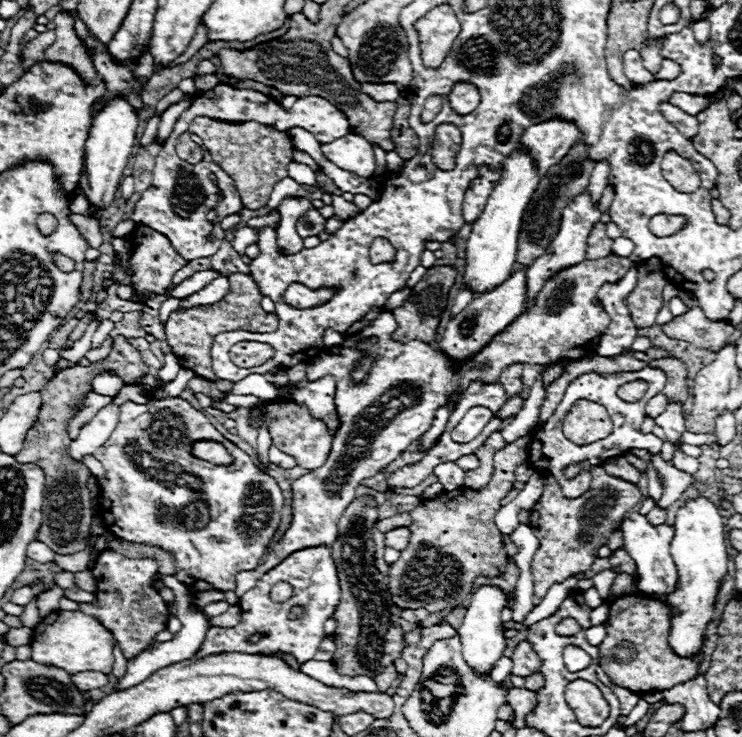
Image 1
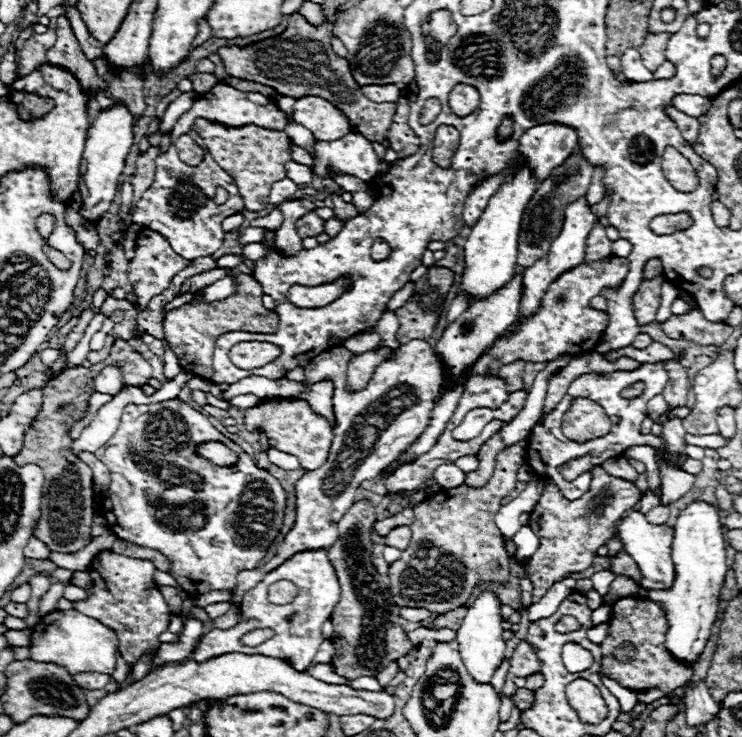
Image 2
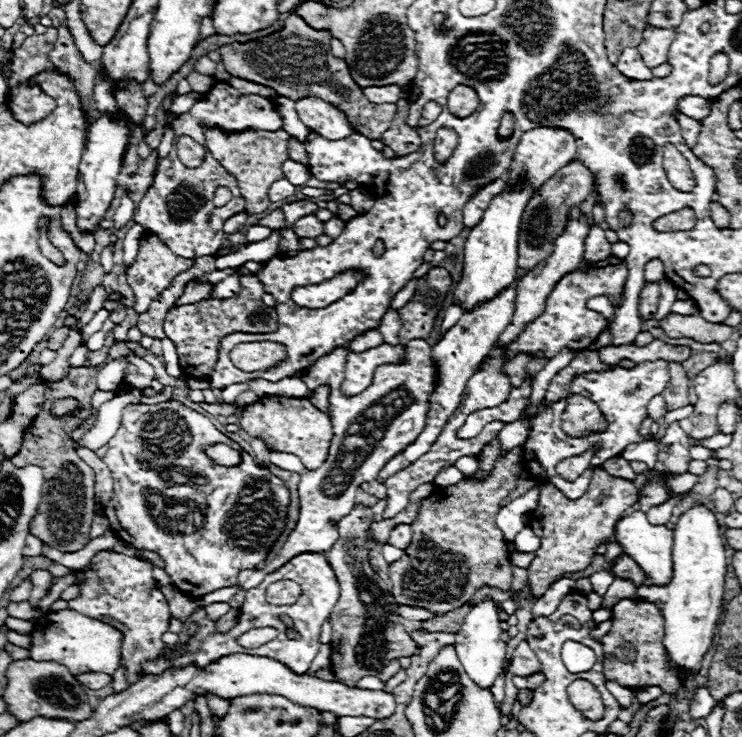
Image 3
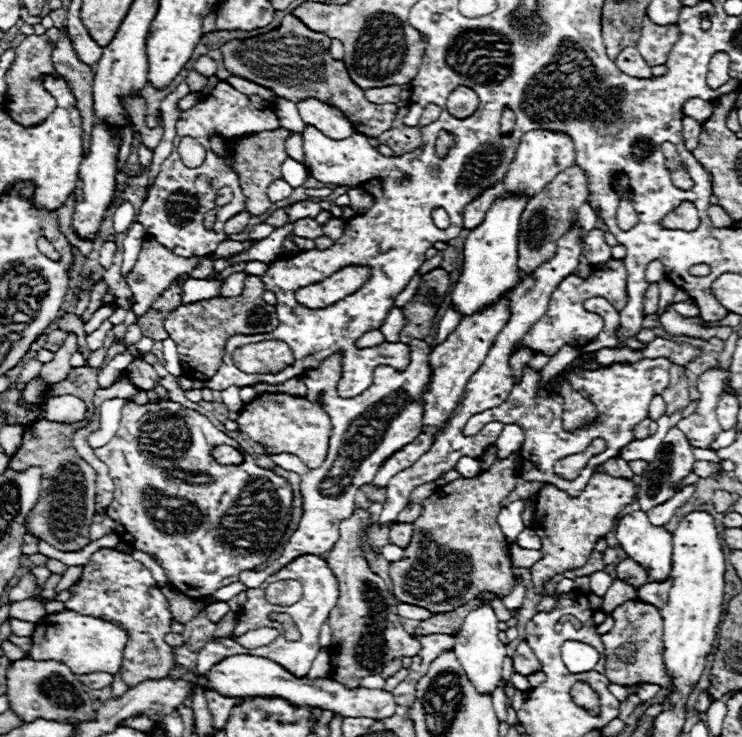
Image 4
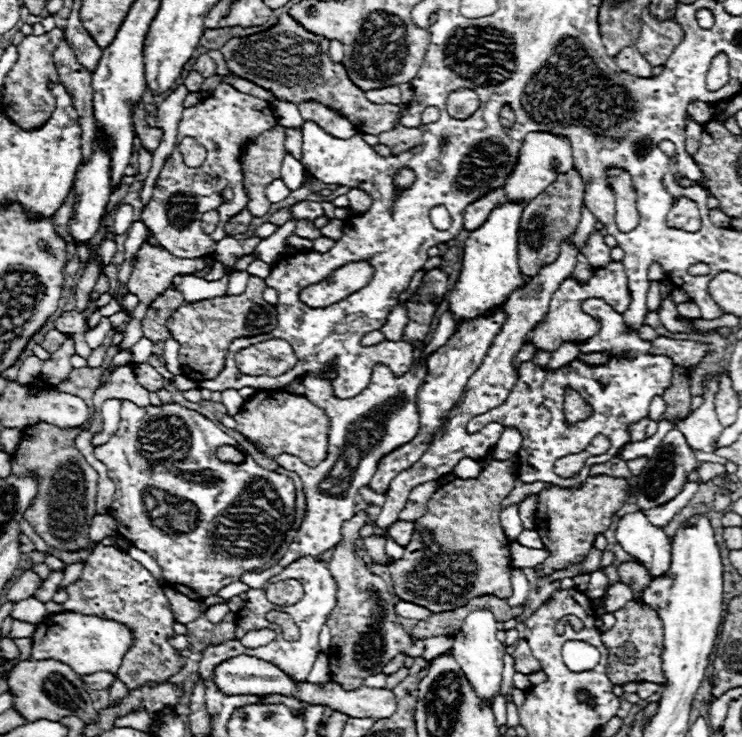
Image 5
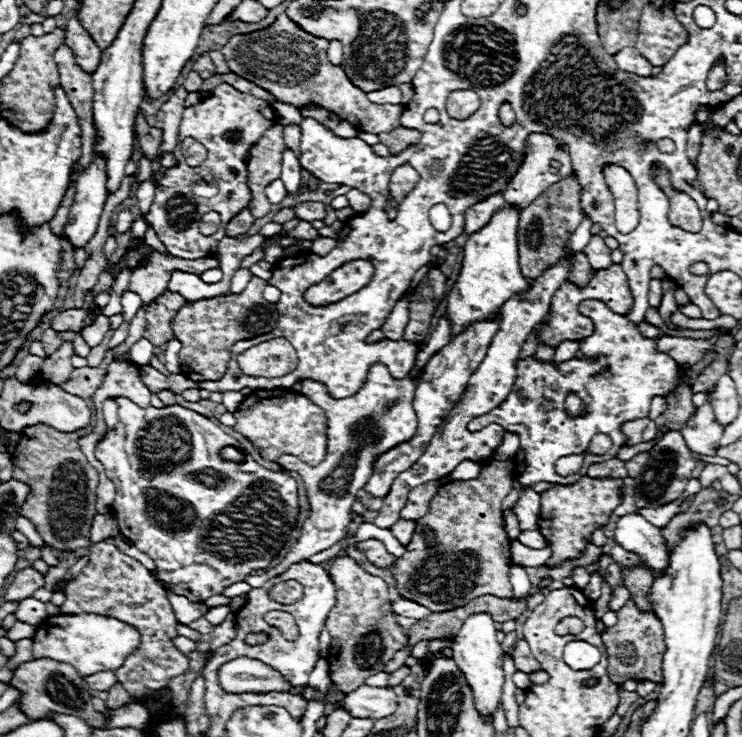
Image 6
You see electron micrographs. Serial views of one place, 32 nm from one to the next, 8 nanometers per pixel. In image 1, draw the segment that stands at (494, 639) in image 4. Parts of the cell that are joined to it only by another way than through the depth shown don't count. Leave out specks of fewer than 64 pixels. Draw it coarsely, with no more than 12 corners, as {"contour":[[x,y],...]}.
{"contour":[[500,588],[472,594],[458,628],[462,656],[490,676],[504,656]]}

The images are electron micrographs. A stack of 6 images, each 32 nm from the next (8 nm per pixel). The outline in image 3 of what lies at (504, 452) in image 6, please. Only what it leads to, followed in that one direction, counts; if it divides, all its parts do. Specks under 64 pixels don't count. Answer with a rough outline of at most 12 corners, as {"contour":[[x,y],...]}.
{"contour":[[526,422],[506,424],[498,436],[500,454],[522,446]]}

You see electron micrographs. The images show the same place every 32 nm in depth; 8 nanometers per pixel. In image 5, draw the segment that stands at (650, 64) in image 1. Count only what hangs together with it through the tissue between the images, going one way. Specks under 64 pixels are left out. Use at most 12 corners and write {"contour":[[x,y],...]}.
{"contour":[[642,12],[636,48],[664,66],[684,32],[674,18]]}

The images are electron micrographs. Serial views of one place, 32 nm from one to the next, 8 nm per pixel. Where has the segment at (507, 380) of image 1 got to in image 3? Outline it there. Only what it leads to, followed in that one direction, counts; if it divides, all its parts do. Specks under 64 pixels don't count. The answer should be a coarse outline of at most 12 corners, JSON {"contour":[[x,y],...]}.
{"contour":[[518,354],[508,360],[512,386],[520,386],[524,380],[528,354]]}

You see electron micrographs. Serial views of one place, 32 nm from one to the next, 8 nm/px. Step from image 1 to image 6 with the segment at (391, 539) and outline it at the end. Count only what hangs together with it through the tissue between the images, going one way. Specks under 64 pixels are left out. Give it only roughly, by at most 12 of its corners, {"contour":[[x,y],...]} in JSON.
{"contour":[[398,520],[390,532],[398,538],[400,544],[412,540],[416,522]]}

